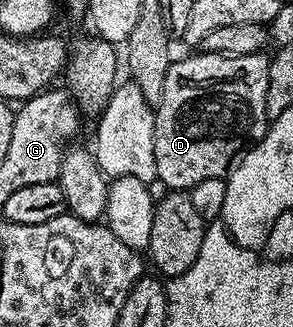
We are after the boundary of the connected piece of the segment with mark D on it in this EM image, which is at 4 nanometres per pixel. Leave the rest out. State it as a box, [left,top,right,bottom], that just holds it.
[153,50,271,192]

